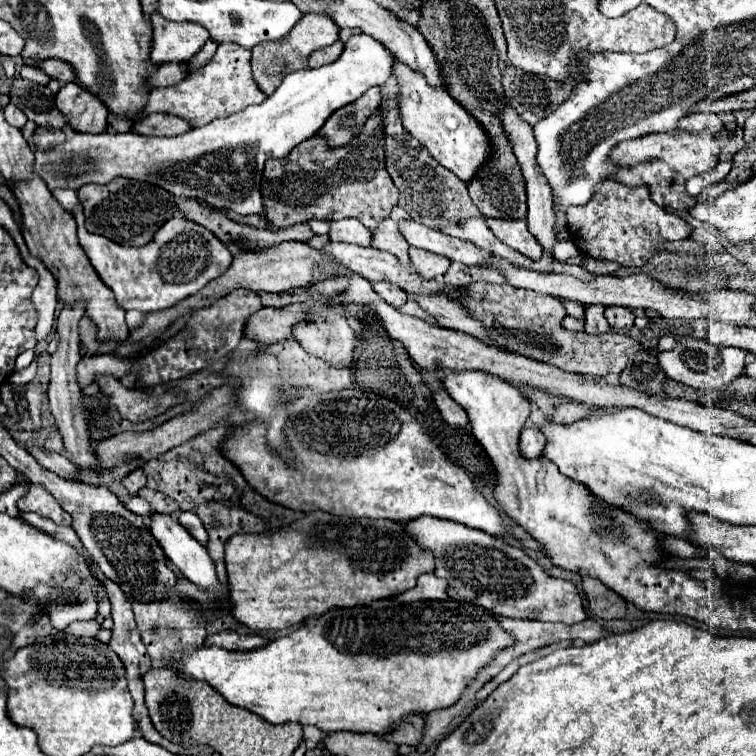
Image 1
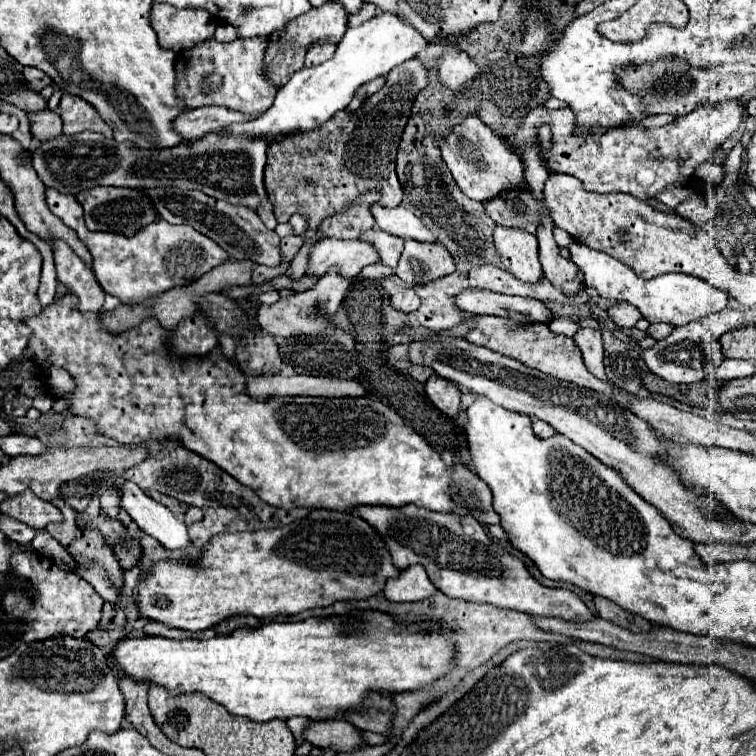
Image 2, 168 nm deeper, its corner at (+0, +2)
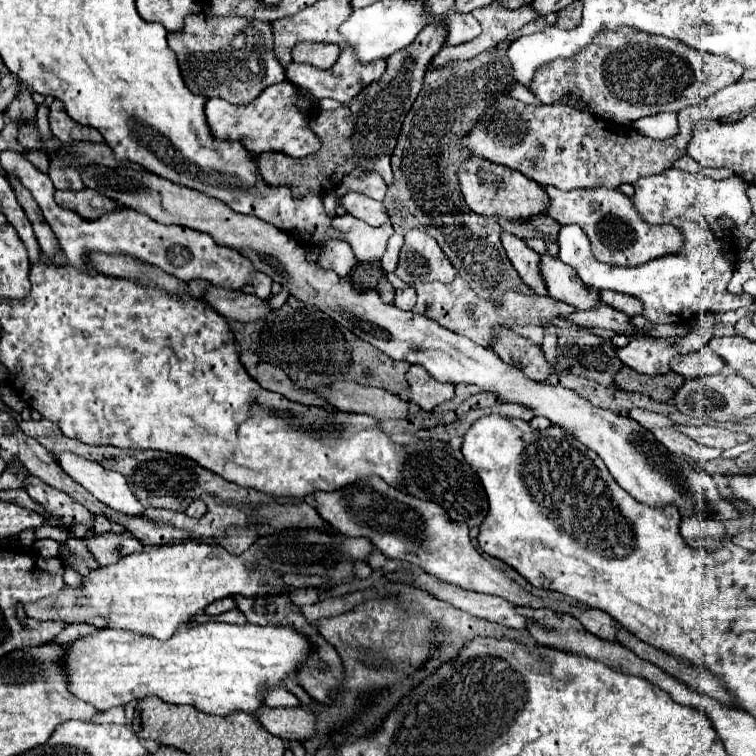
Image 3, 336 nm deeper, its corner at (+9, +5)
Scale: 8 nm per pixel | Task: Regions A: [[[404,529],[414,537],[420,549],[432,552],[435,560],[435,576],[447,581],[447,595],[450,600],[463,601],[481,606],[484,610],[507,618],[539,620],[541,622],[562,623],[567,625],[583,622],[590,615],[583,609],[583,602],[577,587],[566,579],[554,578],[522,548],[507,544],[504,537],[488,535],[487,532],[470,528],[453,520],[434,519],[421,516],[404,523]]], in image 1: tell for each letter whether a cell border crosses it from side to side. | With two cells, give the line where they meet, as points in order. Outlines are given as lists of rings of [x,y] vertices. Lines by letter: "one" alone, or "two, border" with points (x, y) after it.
A: one

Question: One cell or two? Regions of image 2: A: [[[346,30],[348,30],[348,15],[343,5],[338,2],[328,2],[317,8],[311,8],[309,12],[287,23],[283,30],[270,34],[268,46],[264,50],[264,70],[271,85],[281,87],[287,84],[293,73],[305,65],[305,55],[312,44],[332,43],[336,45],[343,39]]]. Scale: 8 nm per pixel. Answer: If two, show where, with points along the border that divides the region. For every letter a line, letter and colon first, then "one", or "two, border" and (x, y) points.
A: one

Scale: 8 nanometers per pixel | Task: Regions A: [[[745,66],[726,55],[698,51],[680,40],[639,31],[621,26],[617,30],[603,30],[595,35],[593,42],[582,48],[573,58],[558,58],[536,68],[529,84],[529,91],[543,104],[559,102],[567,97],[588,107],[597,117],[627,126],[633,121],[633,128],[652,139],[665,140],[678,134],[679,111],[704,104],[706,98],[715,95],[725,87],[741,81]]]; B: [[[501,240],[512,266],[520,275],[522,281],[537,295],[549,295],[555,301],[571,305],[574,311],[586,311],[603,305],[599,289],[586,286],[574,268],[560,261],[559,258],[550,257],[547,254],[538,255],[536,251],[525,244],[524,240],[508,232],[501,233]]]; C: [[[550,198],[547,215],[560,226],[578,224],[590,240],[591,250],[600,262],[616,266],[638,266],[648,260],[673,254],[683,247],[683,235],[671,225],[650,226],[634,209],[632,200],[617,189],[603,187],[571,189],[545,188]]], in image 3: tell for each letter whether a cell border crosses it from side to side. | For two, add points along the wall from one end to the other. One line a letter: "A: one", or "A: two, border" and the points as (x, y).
A: two, border (677, 112), (662, 110), (655, 114), (640, 116), (633, 122)
B: two, border (541, 256), (539, 269), (548, 294)
C: one

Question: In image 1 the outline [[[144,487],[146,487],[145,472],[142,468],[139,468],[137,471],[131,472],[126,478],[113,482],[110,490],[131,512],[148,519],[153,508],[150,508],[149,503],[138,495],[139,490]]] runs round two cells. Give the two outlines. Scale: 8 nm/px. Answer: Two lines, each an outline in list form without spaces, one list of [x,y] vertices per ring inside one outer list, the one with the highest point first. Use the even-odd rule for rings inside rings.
[[[142,468],[131,472],[129,476],[122,478],[120,481],[128,497],[138,496],[139,490],[146,487],[146,476]]]
[[[121,481],[113,482],[111,484],[110,490],[117,496],[118,500],[124,504],[131,512],[137,514],[142,517],[149,518],[150,513],[152,513],[153,508],[150,508],[149,503],[144,501],[142,498],[138,496],[128,497],[125,494],[123,485],[121,485]]]

